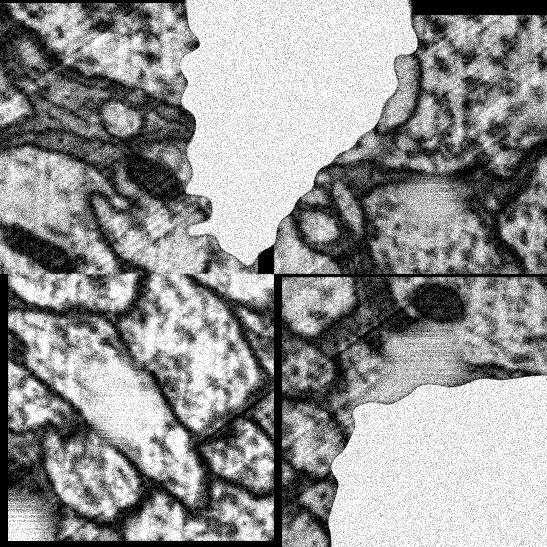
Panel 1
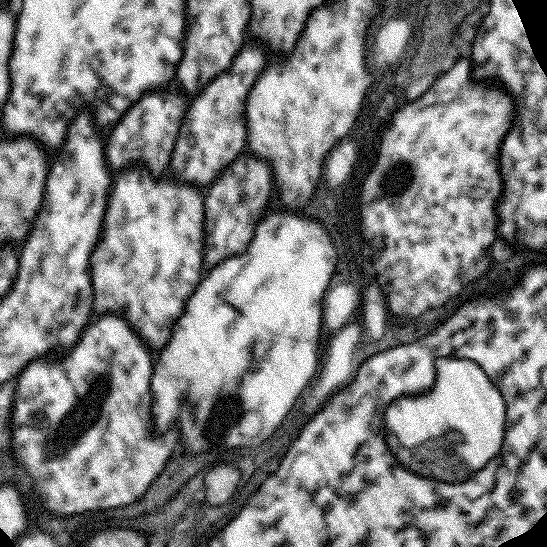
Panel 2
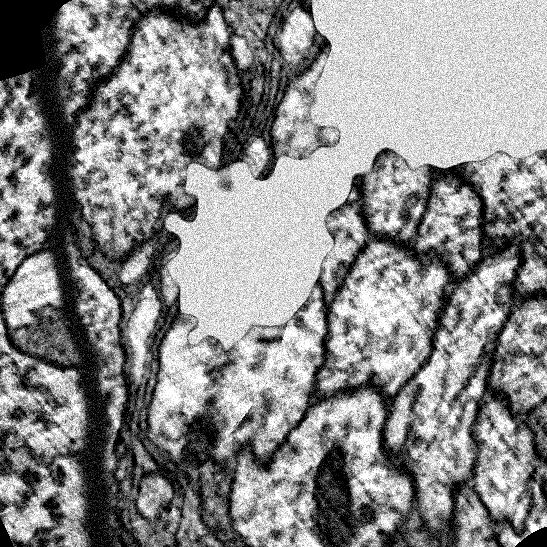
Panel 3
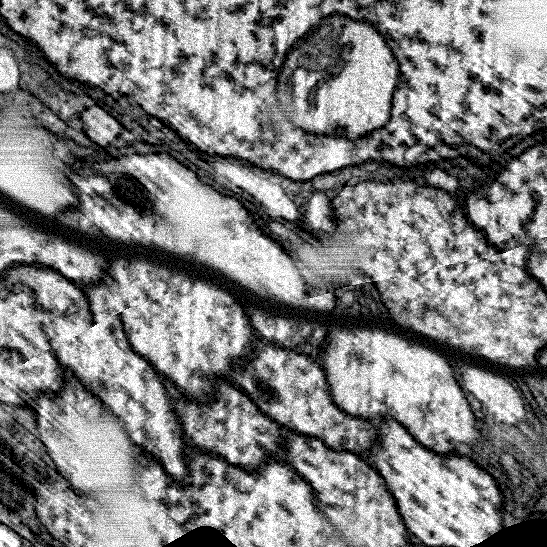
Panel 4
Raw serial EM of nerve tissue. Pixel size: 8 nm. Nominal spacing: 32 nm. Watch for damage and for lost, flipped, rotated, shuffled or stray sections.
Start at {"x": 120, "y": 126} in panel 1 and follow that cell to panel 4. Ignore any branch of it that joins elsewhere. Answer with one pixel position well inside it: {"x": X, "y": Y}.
{"x": 101, "y": 128}

